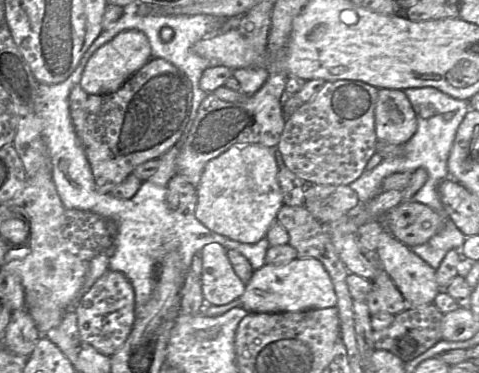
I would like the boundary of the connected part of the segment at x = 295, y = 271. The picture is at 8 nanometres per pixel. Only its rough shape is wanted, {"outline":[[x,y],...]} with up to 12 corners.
{"outline":[[314,258],[265,264],[240,300],[249,313],[337,305]]}

